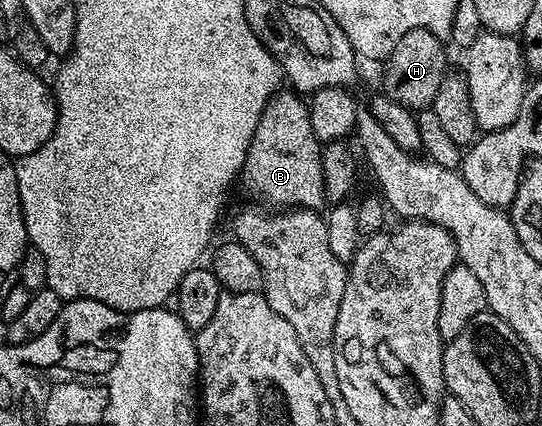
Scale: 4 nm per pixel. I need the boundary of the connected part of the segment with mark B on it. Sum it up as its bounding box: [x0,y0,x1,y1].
[240,90,327,211]

